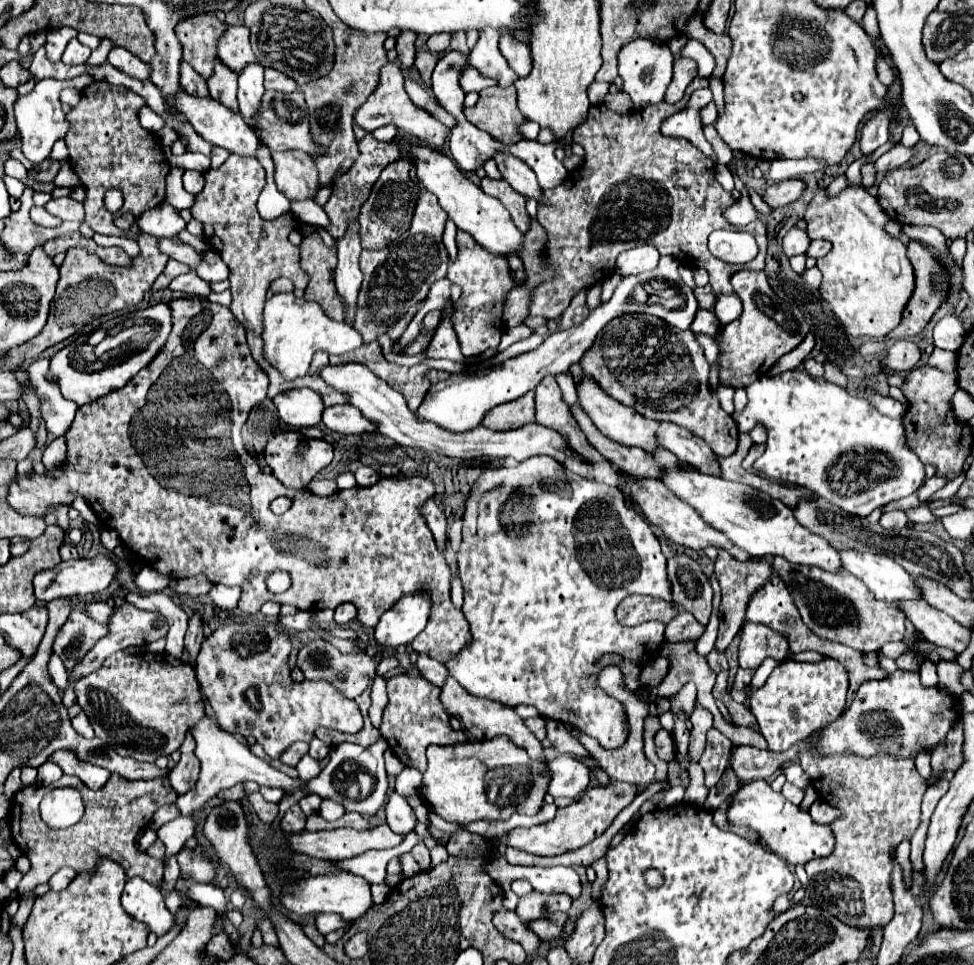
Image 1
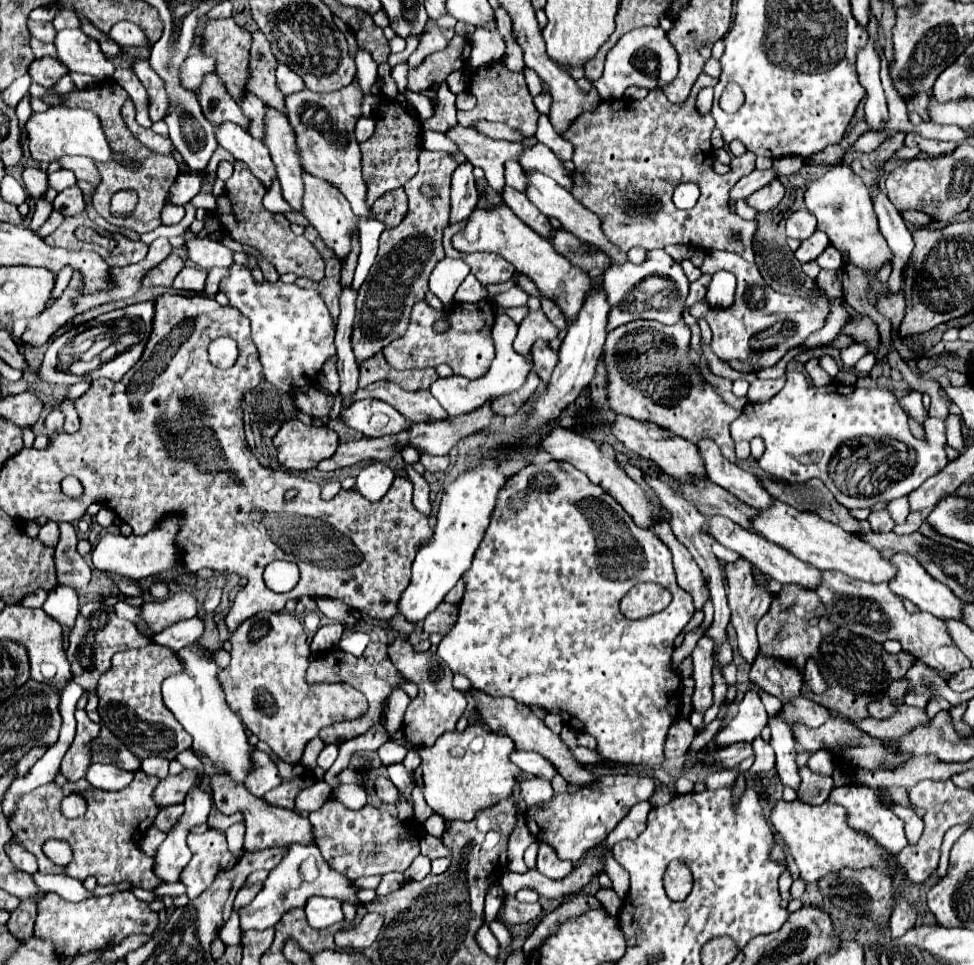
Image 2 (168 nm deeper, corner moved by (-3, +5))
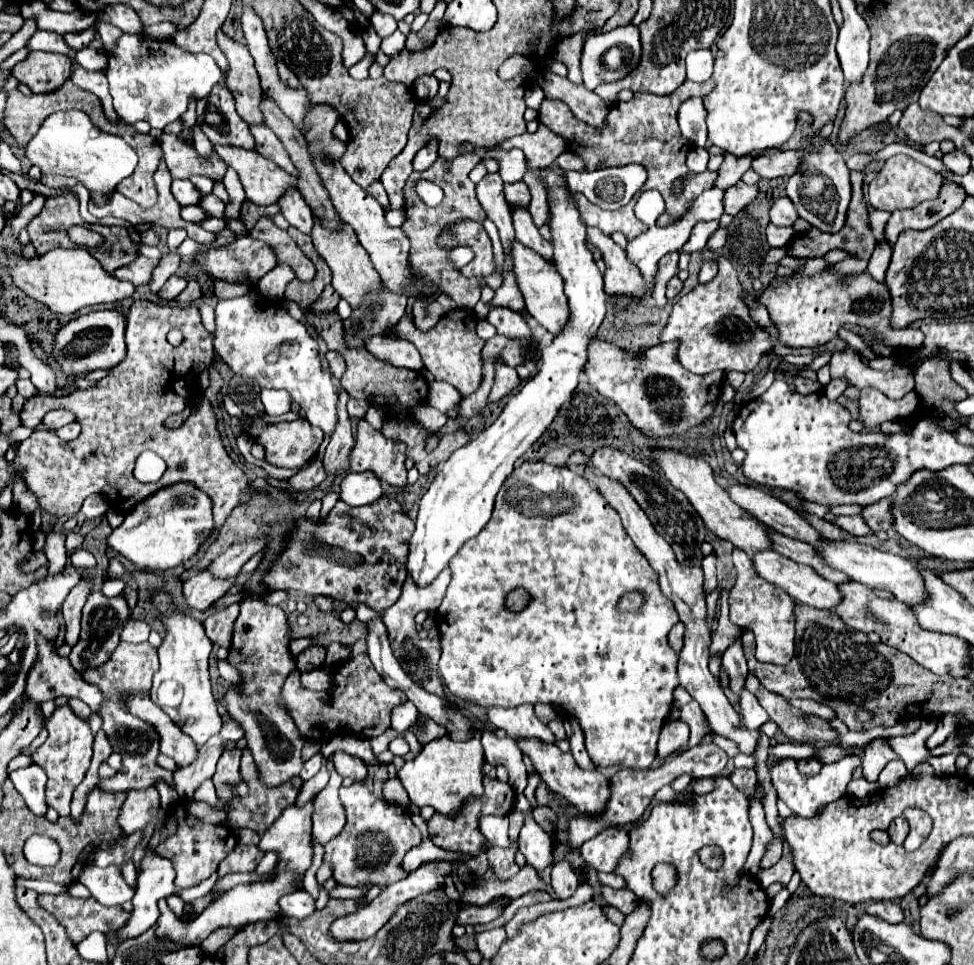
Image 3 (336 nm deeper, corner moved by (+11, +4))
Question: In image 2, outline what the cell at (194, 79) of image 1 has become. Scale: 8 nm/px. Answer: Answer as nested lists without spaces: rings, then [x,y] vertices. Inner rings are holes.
[[[210,74],[204,78],[198,94],[198,102],[202,106],[204,116],[214,126],[220,126],[224,122],[234,122],[246,130],[246,116],[242,114],[242,108],[232,100],[224,82],[218,76]]]

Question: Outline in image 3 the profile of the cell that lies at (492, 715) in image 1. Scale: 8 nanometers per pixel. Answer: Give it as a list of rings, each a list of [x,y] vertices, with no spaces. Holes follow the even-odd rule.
[[[518,739],[518,749],[530,757],[534,769],[540,773],[542,781],[548,785],[550,791],[562,795],[572,807],[576,807],[584,815],[596,815],[604,809],[608,801],[608,779],[598,771],[584,771],[574,761],[572,753],[562,753],[556,745],[548,745],[540,739]]]

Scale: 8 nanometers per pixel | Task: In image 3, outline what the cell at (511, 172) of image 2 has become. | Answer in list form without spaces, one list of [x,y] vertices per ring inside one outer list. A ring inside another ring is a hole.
[[[518,181],[518,183],[504,183],[504,197],[506,201],[514,207],[528,207],[530,203],[530,191],[526,187],[524,181]]]

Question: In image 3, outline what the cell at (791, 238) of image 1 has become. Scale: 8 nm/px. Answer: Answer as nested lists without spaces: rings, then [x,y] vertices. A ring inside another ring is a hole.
[[[788,197],[776,199],[776,203],[770,209],[770,223],[774,223],[776,227],[792,227],[796,219],[798,219],[798,213],[792,201]]]

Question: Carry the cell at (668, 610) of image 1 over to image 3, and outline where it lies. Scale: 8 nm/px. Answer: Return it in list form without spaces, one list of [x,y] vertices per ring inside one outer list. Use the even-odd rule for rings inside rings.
[[[630,591],[630,593],[624,593],[618,601],[618,609],[620,611],[634,611],[638,607],[642,607],[646,601],[644,593],[642,591]]]

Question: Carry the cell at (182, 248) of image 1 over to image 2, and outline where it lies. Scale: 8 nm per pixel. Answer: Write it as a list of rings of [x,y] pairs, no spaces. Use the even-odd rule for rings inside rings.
[[[208,236],[190,240],[186,244],[186,250],[188,250],[188,258],[204,270],[210,270],[216,266],[230,268],[234,264],[234,252]]]

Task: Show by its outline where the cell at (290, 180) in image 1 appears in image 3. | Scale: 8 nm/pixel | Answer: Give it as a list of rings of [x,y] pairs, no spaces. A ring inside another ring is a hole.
[[[314,215],[314,227],[312,227],[312,243],[314,249],[320,253],[320,257],[328,263],[330,271],[332,271],[332,287],[340,293],[340,297],[344,297],[352,307],[358,307],[362,295],[368,289],[378,289],[378,281],[380,275],[376,275],[376,269],[372,267],[372,261],[368,259],[368,253],[364,251],[364,247],[360,247],[356,233],[352,231],[352,227],[348,223],[340,223],[338,229],[328,229],[324,227],[324,223],[320,219],[316,219]]]

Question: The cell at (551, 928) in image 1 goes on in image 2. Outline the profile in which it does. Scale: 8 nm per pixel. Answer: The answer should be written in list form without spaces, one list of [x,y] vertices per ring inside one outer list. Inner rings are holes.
[[[506,896],[504,908],[498,912],[496,920],[502,920],[504,924],[524,924],[524,922],[532,922],[540,916],[542,916],[542,908],[538,902],[524,904],[524,902],[518,902],[516,896]]]

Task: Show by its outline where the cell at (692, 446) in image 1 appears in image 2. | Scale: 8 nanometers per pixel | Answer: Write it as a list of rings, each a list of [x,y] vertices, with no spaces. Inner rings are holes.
[[[712,440],[698,442],[698,450],[704,458],[708,478],[714,484],[726,488],[730,494],[734,494],[736,498],[740,498],[756,510],[762,510],[770,506],[770,502],[774,502],[774,498],[766,492],[762,482],[752,472],[746,472],[736,464],[730,464],[726,458],[722,458],[718,446]]]

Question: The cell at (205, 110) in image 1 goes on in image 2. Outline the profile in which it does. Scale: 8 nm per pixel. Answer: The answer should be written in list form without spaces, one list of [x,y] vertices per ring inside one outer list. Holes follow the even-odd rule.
[[[230,122],[216,128],[216,138],[224,150],[228,150],[236,160],[242,160],[250,168],[250,172],[264,184],[264,188],[272,186],[272,180],[276,178],[274,162],[260,140],[254,140],[246,130]]]

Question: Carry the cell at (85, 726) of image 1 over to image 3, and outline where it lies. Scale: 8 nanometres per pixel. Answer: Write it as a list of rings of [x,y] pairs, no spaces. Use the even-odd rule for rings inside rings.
[[[68,705],[56,707],[56,711],[52,713],[52,717],[46,721],[46,729],[48,729],[50,735],[44,741],[44,745],[40,745],[32,753],[32,761],[38,763],[38,765],[42,765],[46,769],[46,775],[48,775],[46,803],[50,807],[54,807],[58,811],[58,815],[70,815],[72,791],[84,779],[84,775],[86,775],[86,771],[90,767],[94,735],[90,731],[90,727],[82,719],[78,719]]]

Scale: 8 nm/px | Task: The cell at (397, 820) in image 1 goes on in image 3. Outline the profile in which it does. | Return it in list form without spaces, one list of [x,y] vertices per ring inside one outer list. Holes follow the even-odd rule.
[[[336,751],[332,755],[332,761],[334,761],[334,769],[338,771],[340,777],[348,777],[352,781],[364,781],[368,777],[368,767],[364,761],[344,753],[344,751]]]

